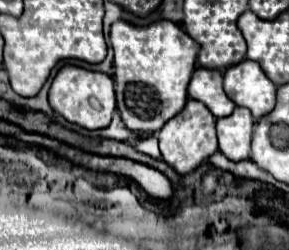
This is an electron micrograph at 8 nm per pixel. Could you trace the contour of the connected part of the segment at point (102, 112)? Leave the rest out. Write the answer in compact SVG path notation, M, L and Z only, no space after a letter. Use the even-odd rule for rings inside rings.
M65 65L57 71L51 89L49 89L49 105L55 113L65 117L69 123L75 123L83 129L103 129L111 123L115 111L115 89L113 79L105 73L89 71L75 65Z

